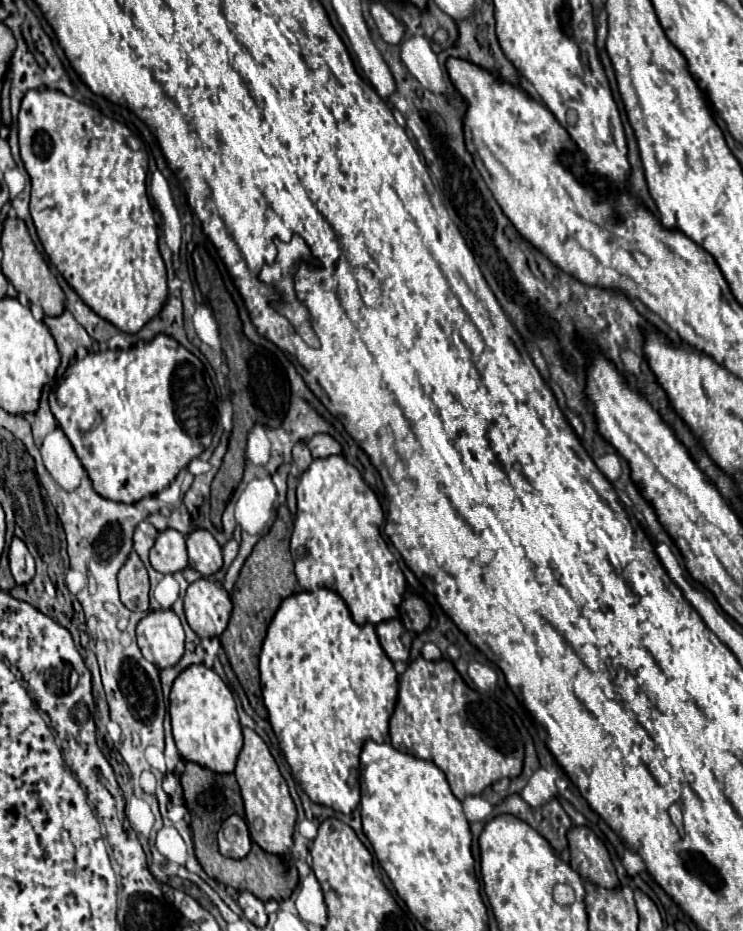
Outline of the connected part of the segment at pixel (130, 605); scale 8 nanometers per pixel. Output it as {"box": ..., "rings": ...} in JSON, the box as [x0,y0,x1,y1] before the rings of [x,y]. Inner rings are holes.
{"box":[118,552,148,612],"rings":[[[130,552],[122,570],[118,572],[120,600],[128,610],[148,612],[148,572],[136,552]]]}

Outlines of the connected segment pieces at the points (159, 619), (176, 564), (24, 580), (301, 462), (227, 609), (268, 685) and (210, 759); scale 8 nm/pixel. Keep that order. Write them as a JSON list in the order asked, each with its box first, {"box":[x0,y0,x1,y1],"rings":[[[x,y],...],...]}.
[{"box":[136,610,184,668],"rings":[[[172,610],[146,614],[136,626],[136,636],[144,658],[158,668],[174,666],[184,654],[184,628]]]},{"box":[150,528,188,574],"rings":[[[166,528],[164,532],[160,532],[150,550],[150,564],[156,572],[162,574],[184,570],[188,566],[184,536],[174,528]]]},{"box":[9,538,35,584],"rings":[[[14,538],[9,547],[9,566],[16,584],[28,584],[35,575],[35,560],[26,544],[20,538]]]},{"box":[292,442,312,472],"rings":[[[298,442],[298,444],[294,446],[294,450],[292,450],[292,460],[296,462],[296,466],[298,466],[300,472],[304,472],[304,470],[308,468],[308,464],[312,462],[312,454],[310,454],[306,442]]]},{"box":[184,578,232,638],"rings":[[[200,578],[186,590],[184,612],[190,628],[200,638],[212,638],[224,632],[232,612],[232,602],[224,588]]]},{"box":[260,588,398,814],"rings":[[[314,588],[288,596],[276,610],[260,652],[262,696],[268,720],[292,768],[292,776],[312,802],[350,814],[360,802],[358,766],[366,740],[386,742],[388,720],[398,696],[398,674],[382,650],[372,624],[354,624],[348,606],[334,590]]]},{"box":[170,664,242,772],"rings":[[[204,664],[188,666],[178,674],[170,690],[170,720],[178,752],[184,760],[206,766],[214,772],[232,772],[236,756],[242,748],[242,726],[236,712],[236,702],[222,678]]]}]

